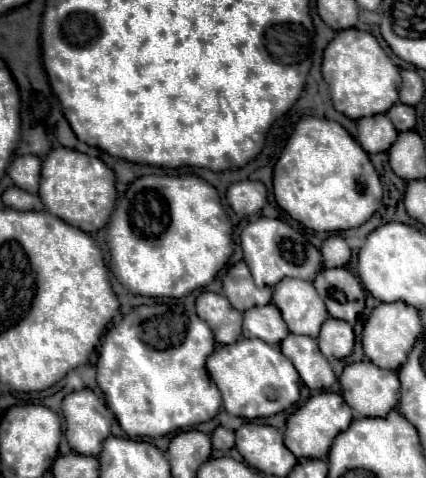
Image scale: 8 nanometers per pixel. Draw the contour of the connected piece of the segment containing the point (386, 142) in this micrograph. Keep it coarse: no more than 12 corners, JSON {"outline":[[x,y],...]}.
{"outline":[[386,114],[358,120],[368,154],[386,152],[398,132]]}

